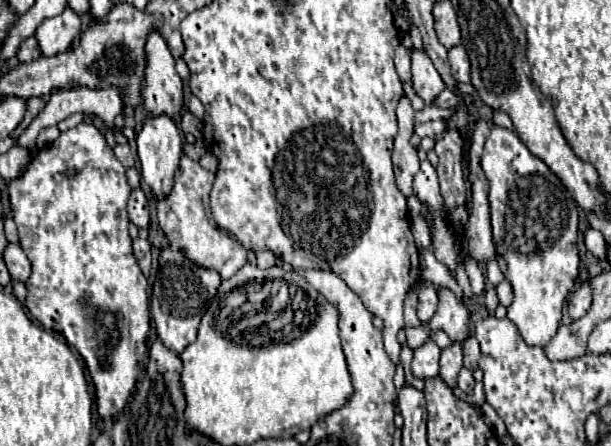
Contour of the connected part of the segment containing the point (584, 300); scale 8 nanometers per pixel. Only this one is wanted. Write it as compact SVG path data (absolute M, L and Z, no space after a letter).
M581 286L581 288L577 288L577 290L571 294L567 312L569 312L569 316L571 316L573 320L577 320L577 318L581 318L581 316L587 314L589 306L591 306L591 288L589 288L589 286Z

